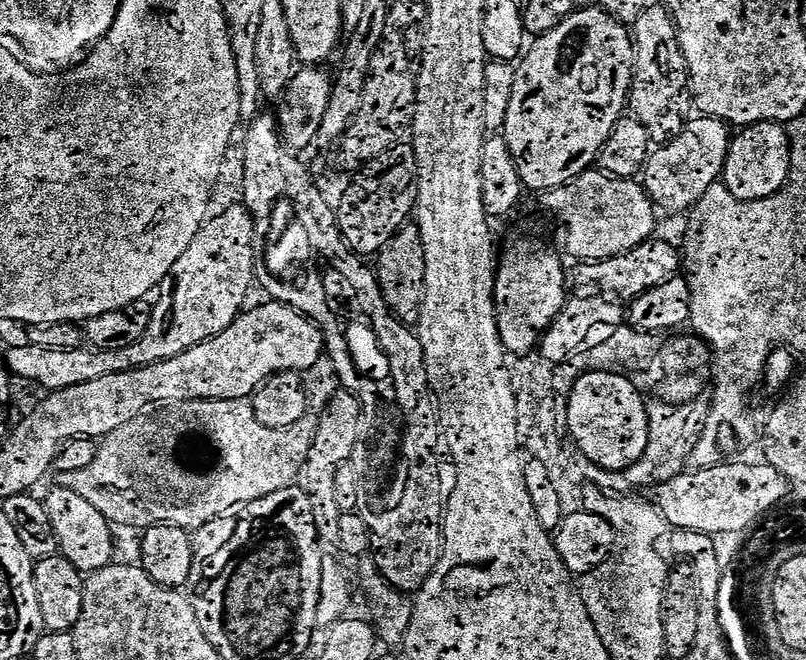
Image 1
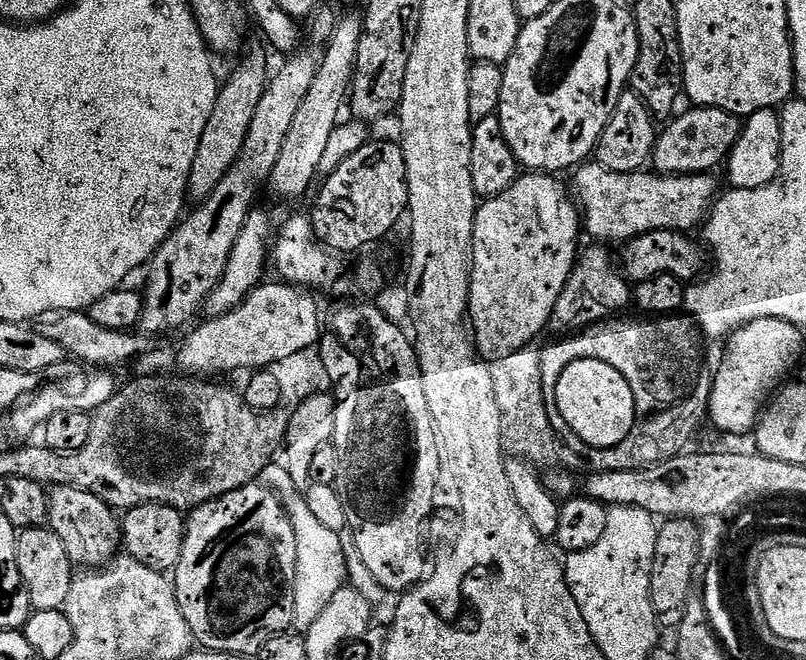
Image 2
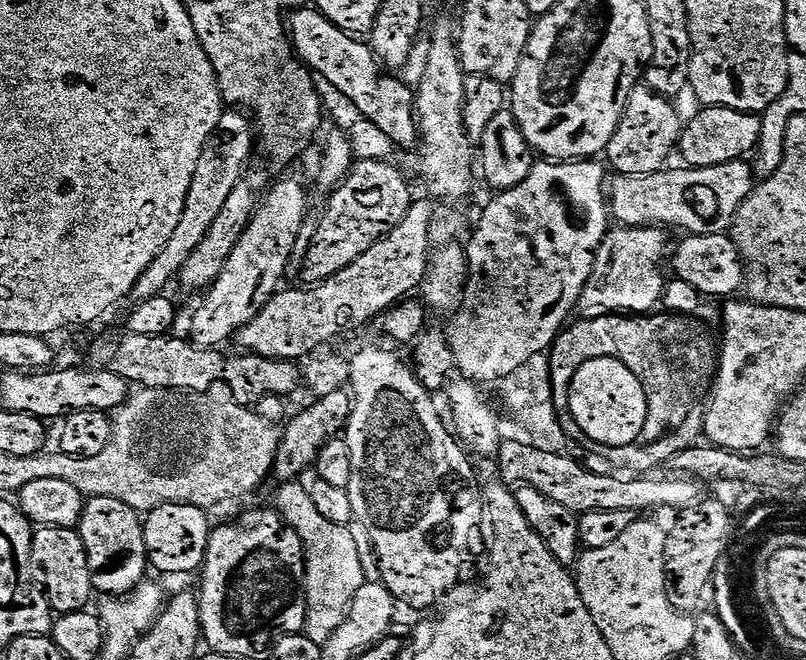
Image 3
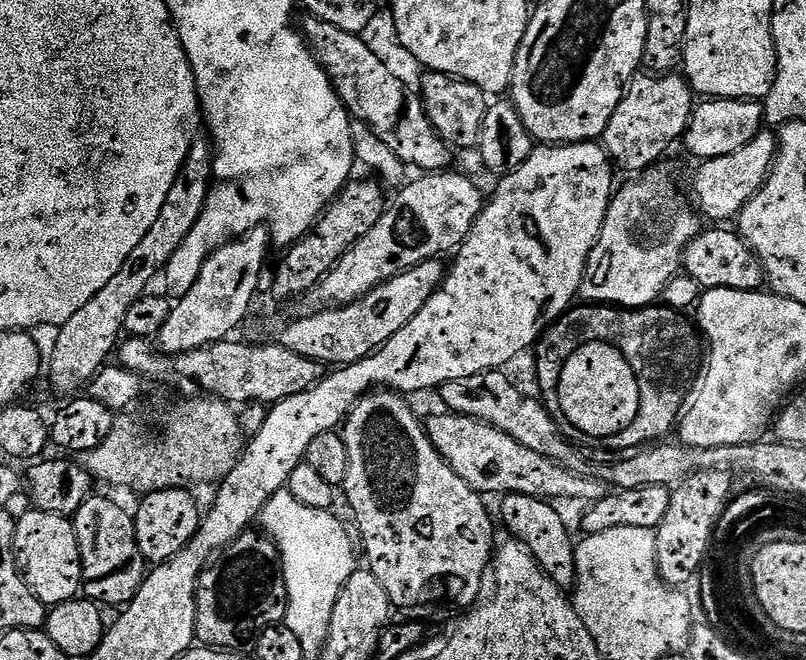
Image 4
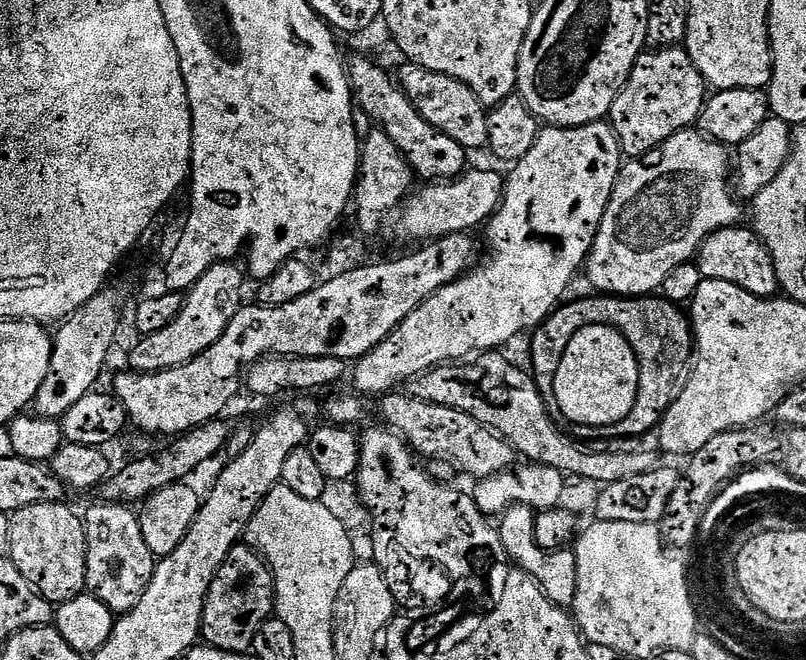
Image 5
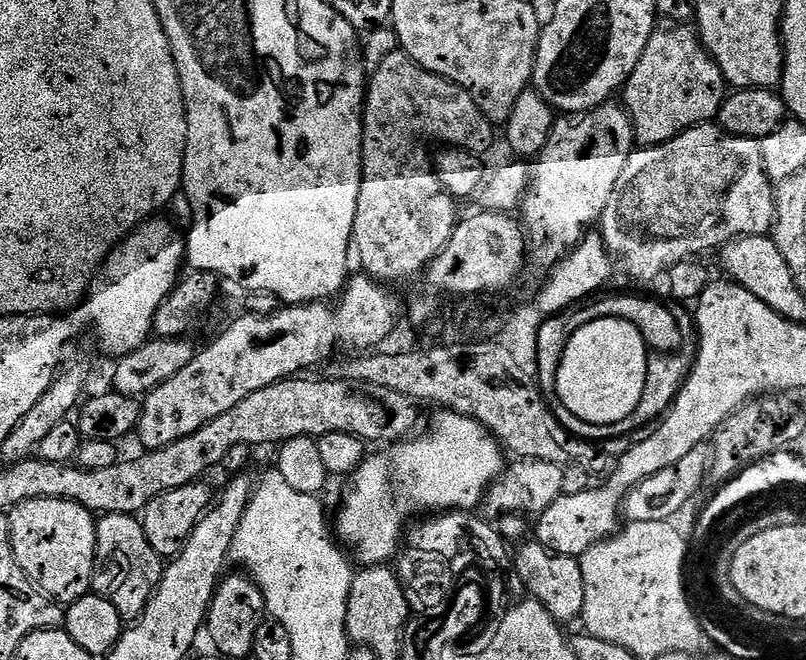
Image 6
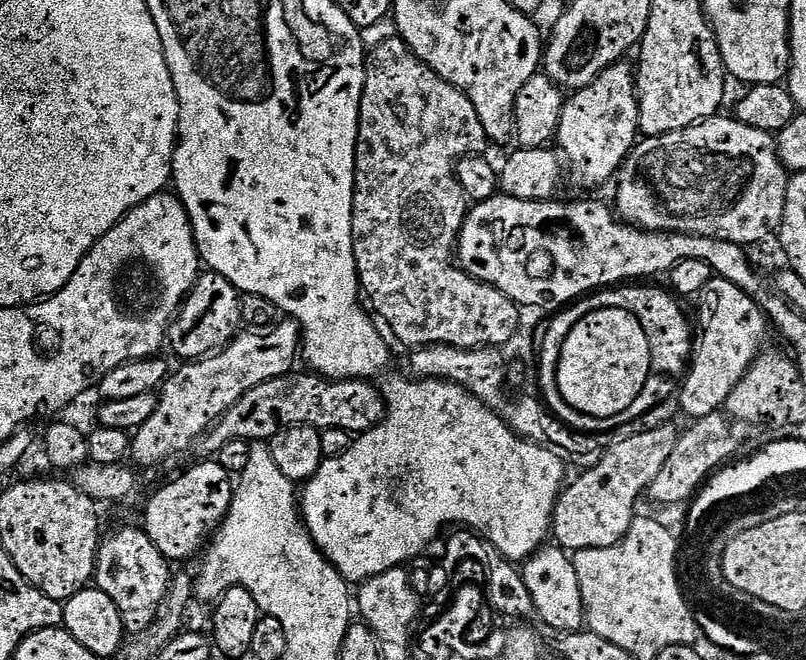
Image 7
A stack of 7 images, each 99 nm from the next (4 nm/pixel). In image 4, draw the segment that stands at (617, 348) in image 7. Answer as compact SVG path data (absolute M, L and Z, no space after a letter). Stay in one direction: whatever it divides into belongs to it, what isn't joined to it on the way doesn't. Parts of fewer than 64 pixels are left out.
M593 339L588 343L592 344L582 345L569 360L563 361L559 369L559 380L555 384L558 412L573 424L577 433L586 432L590 436L608 436L611 432L617 433L631 424L633 418L640 412L640 391L634 370L618 349L605 344L602 340Z

